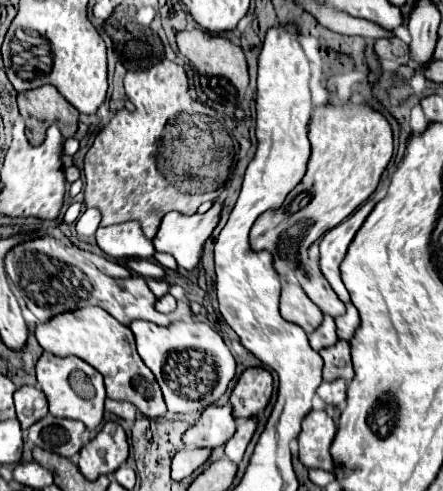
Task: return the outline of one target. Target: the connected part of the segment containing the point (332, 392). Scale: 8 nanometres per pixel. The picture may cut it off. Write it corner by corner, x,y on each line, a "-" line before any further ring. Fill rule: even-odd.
333,380
333,382
321,382
317,394
327,406
341,406
345,400
345,390
347,390
345,380

